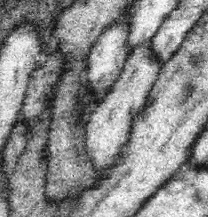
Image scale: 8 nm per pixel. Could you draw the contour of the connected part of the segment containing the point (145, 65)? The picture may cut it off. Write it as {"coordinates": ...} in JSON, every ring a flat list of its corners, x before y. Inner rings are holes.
{"coordinates":[[151,39,139,42,139,46,133,47,127,55,120,76,112,83,108,94,105,94,89,113,88,122,85,124,84,144,96,172,103,170,111,160,115,159,116,155,120,154,120,148,128,142,128,127,131,126,132,116,147,101,148,92,157,79,161,65,158,54,154,53]]}

